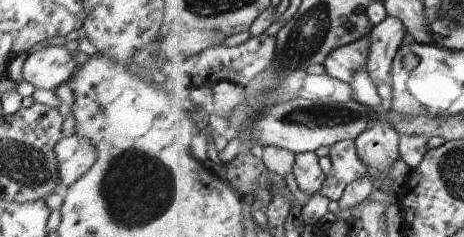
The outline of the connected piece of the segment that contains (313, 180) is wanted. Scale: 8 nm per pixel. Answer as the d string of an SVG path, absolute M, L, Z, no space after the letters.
M314 150L296 154L292 172L299 189L309 196L319 193L326 180L326 174L319 167L319 155Z

